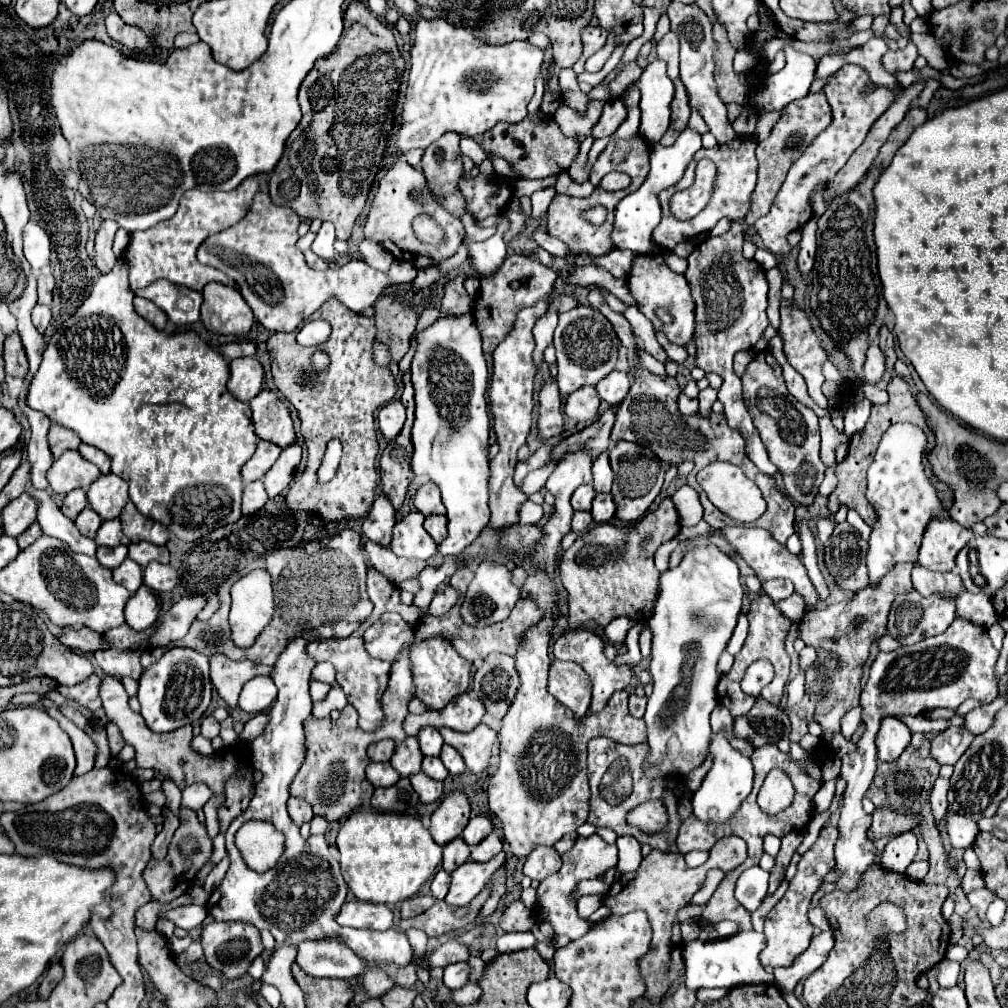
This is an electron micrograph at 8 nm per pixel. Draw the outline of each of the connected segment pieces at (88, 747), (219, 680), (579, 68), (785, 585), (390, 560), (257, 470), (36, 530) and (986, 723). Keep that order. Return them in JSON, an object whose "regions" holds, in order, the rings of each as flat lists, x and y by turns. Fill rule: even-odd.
{"regions":[[[47,709,47,713,55,719,60,727,66,733,69,733,71,741,73,741,73,747,75,747,75,757,77,757,77,769,75,769,75,775,81,775,81,773,87,773,93,769,93,763,95,763,95,753,97,753,97,747,95,743,77,727,73,725,73,721,69,721,62,713,59,713,57,709]],[[215,653,211,657,211,681,219,693,219,697,227,703,229,709,235,709,239,703,239,693,243,685,253,679,255,675,271,675,273,667,267,665,257,665,253,661,231,661,225,659,225,655]],[[597,25,585,27,585,31,581,33,581,37,583,37,583,55,581,55,579,61,573,65,573,71,575,71,577,75,585,71,585,61,587,61,593,53,597,53,599,49,603,49,603,45,605,45,605,41,607,41,607,35,605,35]],[[769,579,763,583,763,591,771,595,771,599,785,599,789,597,795,589,789,579]],[[365,543,365,551,369,555,369,561,371,565,383,573,391,583,399,585,407,579,413,579,413,577,419,577,419,573,425,569,425,567,435,567,439,569,445,561,445,557,441,555,435,555,433,559,429,559,429,563,423,563,419,559,405,559,405,557,397,557,393,555,387,547,381,547,377,543]],[[259,441,255,455,253,455,253,457,243,465,243,469,241,469,243,481,249,483,249,481,263,479,265,473,267,473,267,471,273,467,273,463,277,461,279,453,281,453,281,447,277,447,275,443]],[[31,523,19,537,17,537,17,543,19,543,19,549,23,551,25,547,29,547,35,539,39,539,43,533,41,533,41,527,37,523]],[[997,697,993,703,989,705,981,705,981,707,975,707,973,711,969,711,965,715,965,723,963,727,967,731,971,731,973,735,981,733,981,731,987,731,991,725,993,725,993,715,1005,705,1005,699,1003,697]]]}

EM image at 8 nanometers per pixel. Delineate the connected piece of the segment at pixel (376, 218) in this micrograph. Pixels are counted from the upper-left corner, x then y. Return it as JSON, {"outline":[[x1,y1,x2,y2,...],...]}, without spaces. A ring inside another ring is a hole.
{"outline":[[399,157,397,163,387,171,387,175,379,183,379,191,377,191,377,195,373,199,373,205,371,205,367,223,365,223,365,237,381,243,395,259,409,261,417,269,425,269,425,267,431,267,433,263,439,263,443,259,453,257,457,253,463,237,465,237,465,229,463,229,463,223,457,217,453,217,451,213,447,213,437,203,435,195,429,191,427,183,425,183,425,177,421,175,421,169,413,169,405,161,405,157],[415,189,423,193,421,201,413,201,411,191,415,191],[421,213,427,213,427,215,435,217,439,221,439,225,445,227,445,231,447,231,447,243,433,247,433,245,425,245,425,243,417,241,417,237,413,233,413,227,411,227,411,221,417,215,421,215]]}

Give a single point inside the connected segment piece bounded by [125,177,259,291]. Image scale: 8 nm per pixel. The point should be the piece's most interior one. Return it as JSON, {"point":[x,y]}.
{"point":[167,251]}

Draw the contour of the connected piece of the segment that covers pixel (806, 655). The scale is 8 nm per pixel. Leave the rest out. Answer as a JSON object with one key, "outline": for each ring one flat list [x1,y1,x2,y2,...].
{"outline":[[805,647,801,653,799,653,799,665,801,665,801,671,804,673,815,663,815,657,817,653,811,649,811,647]]}

